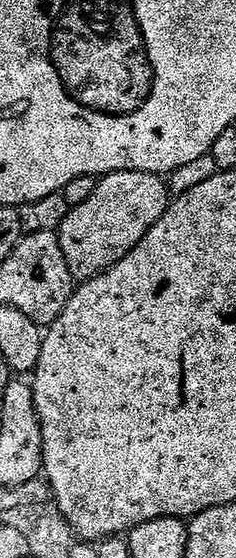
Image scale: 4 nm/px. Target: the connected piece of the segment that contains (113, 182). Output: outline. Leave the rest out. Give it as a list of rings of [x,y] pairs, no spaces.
[[[108,173],[76,209],[74,206],[68,212],[57,232],[65,263],[76,282],[90,281],[98,273],[113,268],[121,258],[135,250],[145,234],[163,218],[169,204],[167,185],[163,181],[166,180],[157,173]]]

